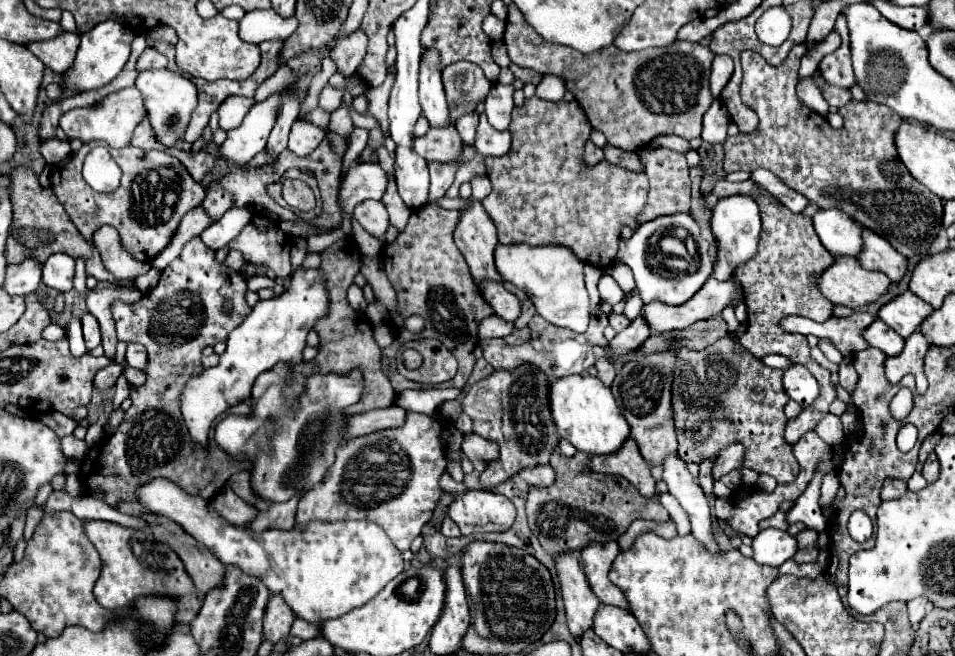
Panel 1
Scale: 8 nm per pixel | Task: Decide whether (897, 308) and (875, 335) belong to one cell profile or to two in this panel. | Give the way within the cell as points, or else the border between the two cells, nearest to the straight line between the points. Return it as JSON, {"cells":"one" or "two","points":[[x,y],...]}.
{"cells":"two","points":[[877,318],[884,321],[889,328],[892,328],[905,340]]}

